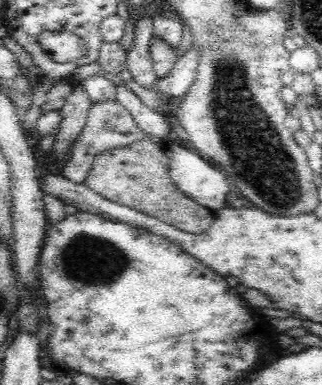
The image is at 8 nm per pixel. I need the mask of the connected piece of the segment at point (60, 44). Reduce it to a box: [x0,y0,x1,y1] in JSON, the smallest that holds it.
[38,30,88,63]

